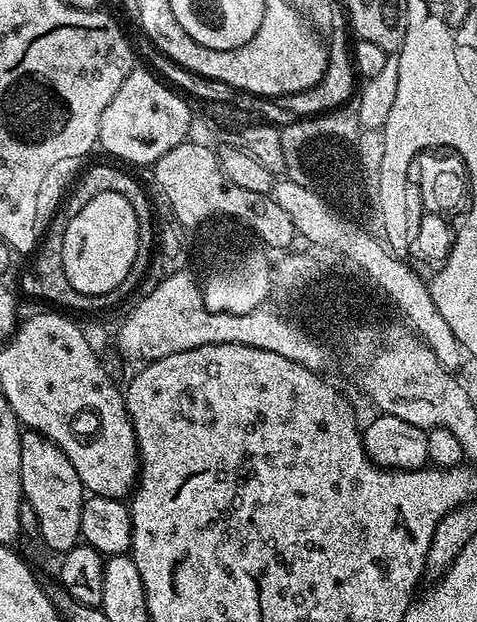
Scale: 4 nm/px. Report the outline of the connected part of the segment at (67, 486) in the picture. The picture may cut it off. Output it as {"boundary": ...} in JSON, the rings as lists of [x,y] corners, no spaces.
{"boundary":[[[28,428],[21,431],[21,447],[19,448],[19,476],[21,477],[21,493],[24,501],[35,508],[35,516],[39,516],[39,538],[53,550],[64,552],[81,542],[79,516],[81,504],[87,497],[87,491],[81,485],[79,472],[75,472],[75,464],[67,460],[67,456],[49,438],[43,437],[37,430]]]}

